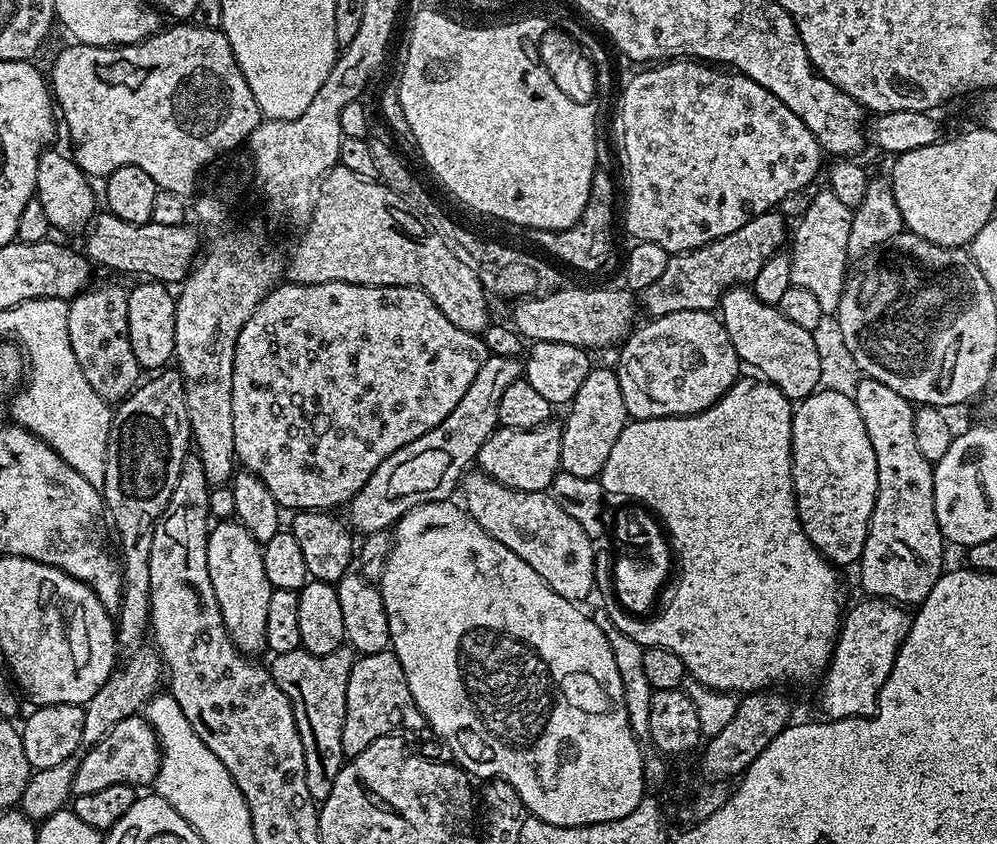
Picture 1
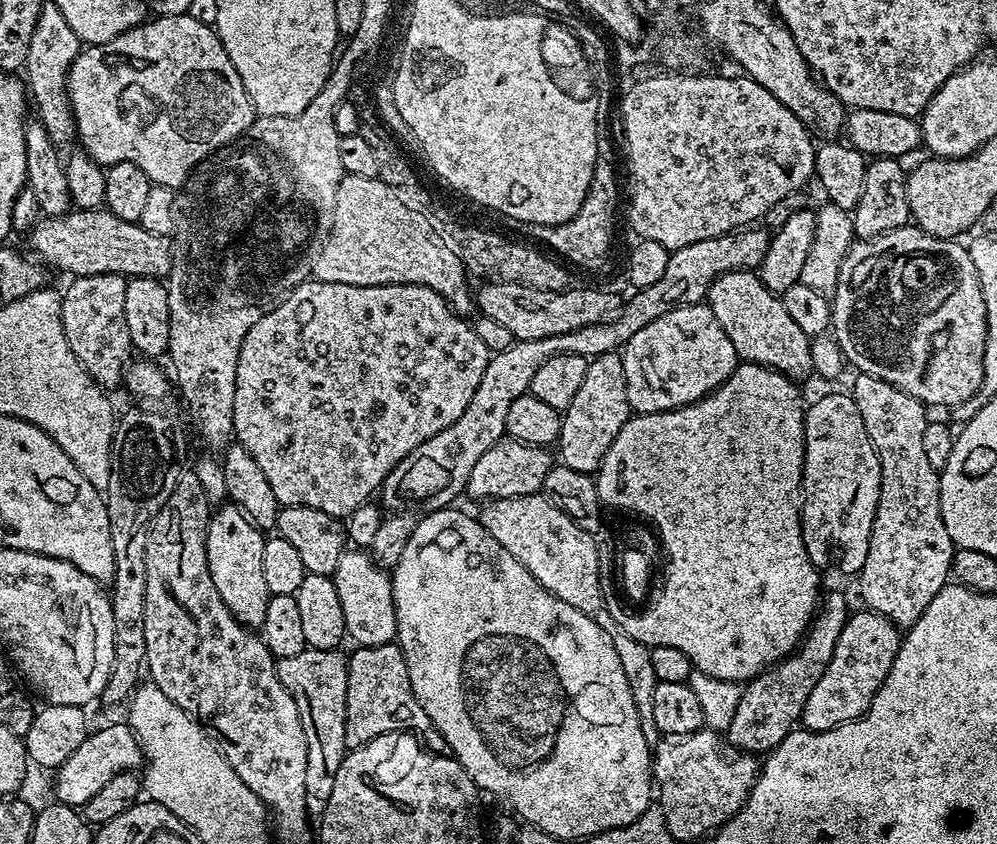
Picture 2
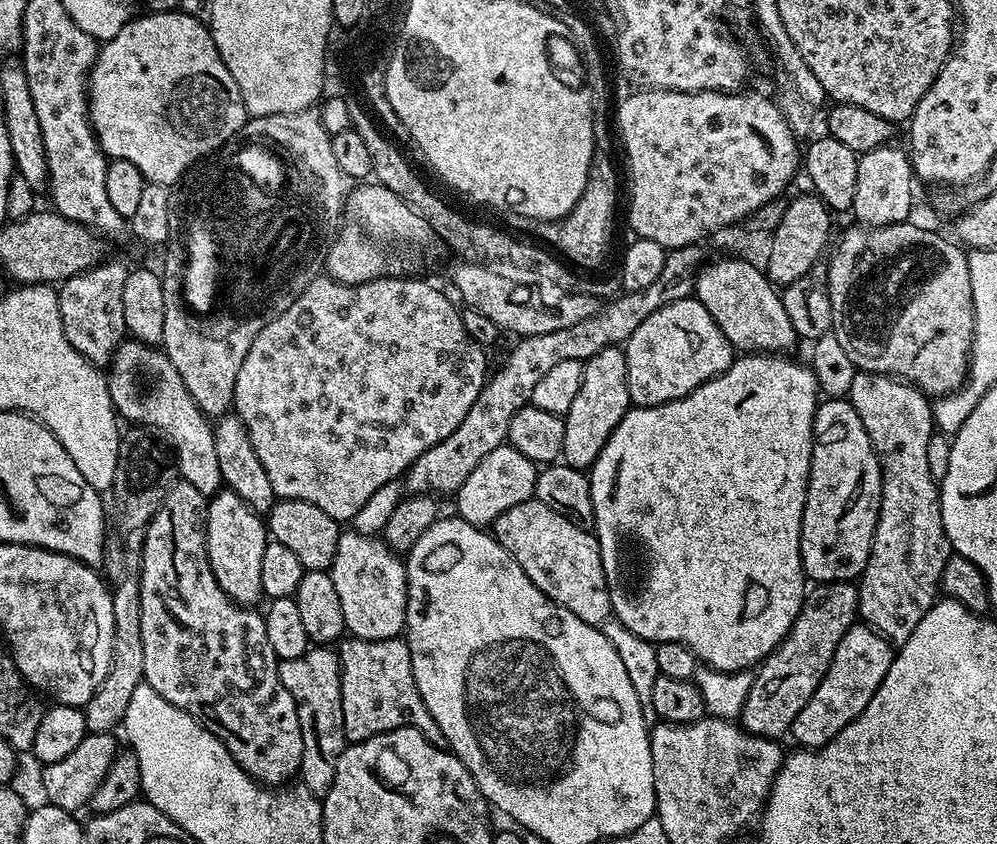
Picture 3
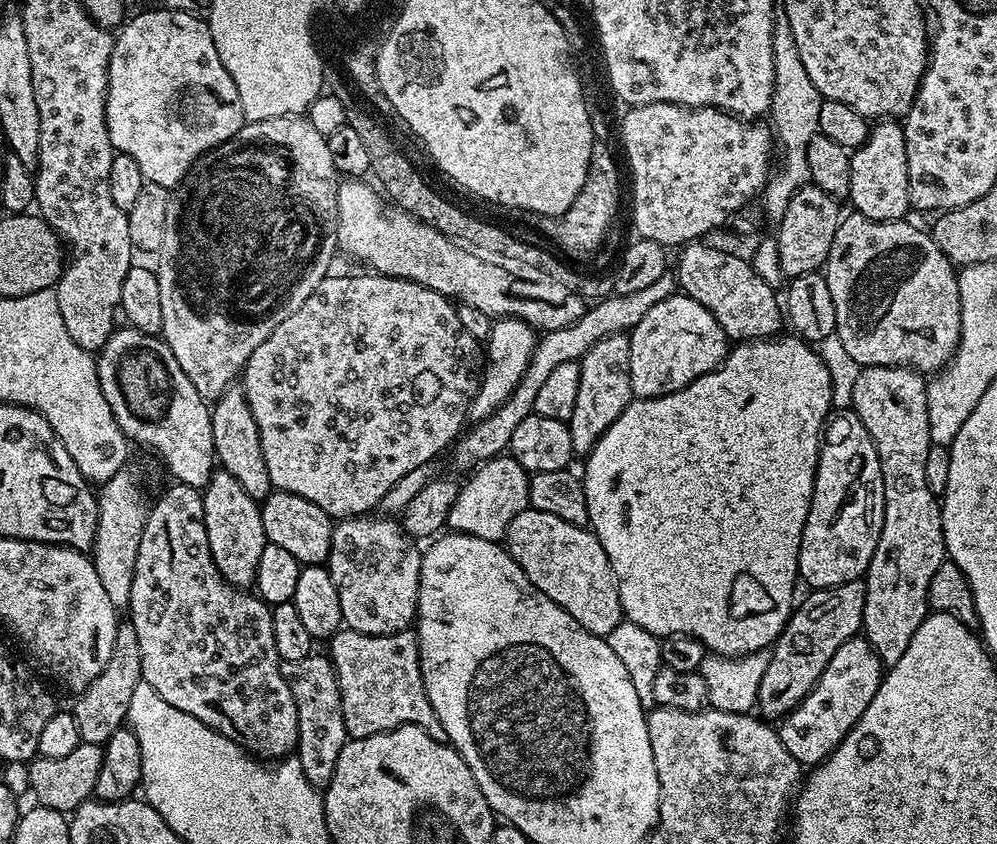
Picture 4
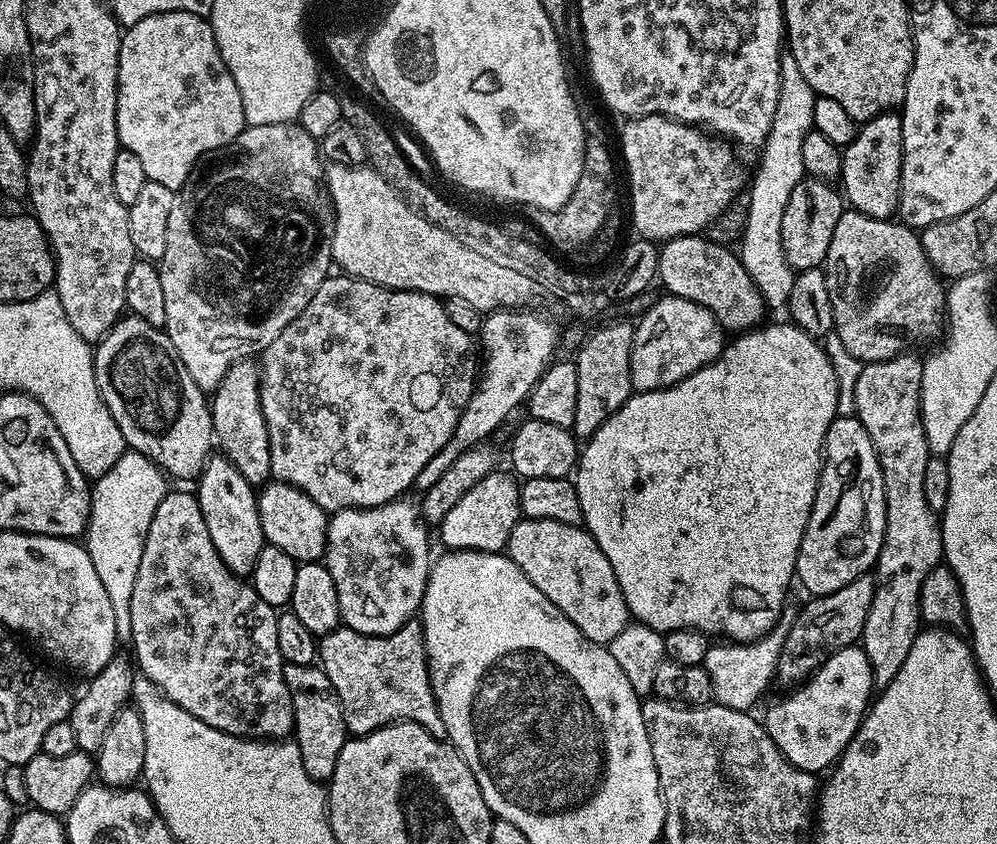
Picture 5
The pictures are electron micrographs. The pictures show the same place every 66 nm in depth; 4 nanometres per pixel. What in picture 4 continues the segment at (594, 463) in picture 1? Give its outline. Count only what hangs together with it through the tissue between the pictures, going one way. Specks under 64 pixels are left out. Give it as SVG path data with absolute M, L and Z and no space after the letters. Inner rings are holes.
M624 334L607 336L594 342L594 346L590 346L590 350L578 363L580 365L578 399L574 401L574 414L566 423L570 430L573 453L577 457L584 458L594 450L594 446L600 441L602 434L606 434L606 430L610 430L610 426L614 426L618 414L622 414L622 410L626 410L626 406L634 399L630 386L630 342L628 336Z

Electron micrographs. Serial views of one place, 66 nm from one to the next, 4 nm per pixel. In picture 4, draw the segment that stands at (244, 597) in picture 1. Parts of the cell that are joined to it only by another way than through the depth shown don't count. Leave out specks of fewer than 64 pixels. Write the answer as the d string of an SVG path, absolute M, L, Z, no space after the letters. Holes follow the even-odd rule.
M223 470L213 471L207 488L203 489L204 497L204 521L206 522L206 534L210 542L210 554L226 582L230 582L236 588L248 590L255 585L256 571L258 570L258 558L262 558L262 550L266 543L262 518L260 517L261 505L238 486L238 478L234 478L229 472Z

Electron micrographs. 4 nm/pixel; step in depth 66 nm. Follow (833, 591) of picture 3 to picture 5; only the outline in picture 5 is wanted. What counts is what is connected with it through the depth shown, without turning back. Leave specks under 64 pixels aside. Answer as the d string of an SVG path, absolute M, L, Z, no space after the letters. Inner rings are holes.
M865 574L854 578L850 586L834 590L834 594L809 599L809 604L797 614L796 621L791 621L782 654L778 658L775 679L784 684L799 686L819 670L839 648L853 647L863 637L866 614L870 614L875 589L875 579Z

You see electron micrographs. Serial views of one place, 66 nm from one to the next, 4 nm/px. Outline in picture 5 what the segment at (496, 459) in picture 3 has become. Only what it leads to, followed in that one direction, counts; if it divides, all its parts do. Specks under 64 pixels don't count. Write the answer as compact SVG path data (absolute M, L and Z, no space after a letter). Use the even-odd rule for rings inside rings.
M491 472L489 476L482 478L482 482L478 482L478 486L470 486L470 490L466 490L466 494L458 498L454 510L450 510L450 514L446 514L446 518L438 525L440 540L445 544L445 549L498 553L507 549L512 527L522 519L522 513L520 484L505 472Z

